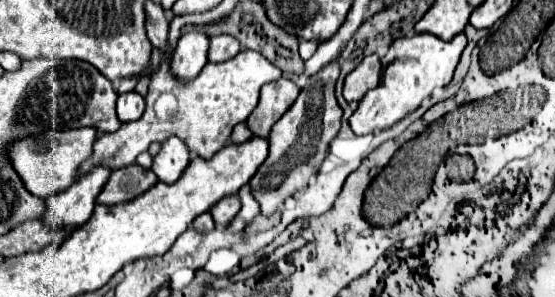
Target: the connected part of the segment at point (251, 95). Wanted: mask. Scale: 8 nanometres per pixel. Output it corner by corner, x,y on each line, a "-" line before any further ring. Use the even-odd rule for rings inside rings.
241,50
235,58
227,62
207,64
201,70
201,74
187,84
173,80
167,64
161,64
159,70
151,76
149,94
145,98
147,108
143,116
135,122
121,124
121,128
113,134
99,136
93,146
93,156
79,168
79,174
85,174
97,162
105,162
107,166
113,166
113,168
133,164
137,154
145,152
151,142
165,142
171,136
181,138
193,156
211,158
225,146
233,126
239,122
245,122
247,116
255,110
259,102
261,86
279,78
281,78
281,70
275,68
267,58
263,58
263,54
255,50
-
163,92
171,92
177,98
177,112
169,118
159,118
155,114
155,100

